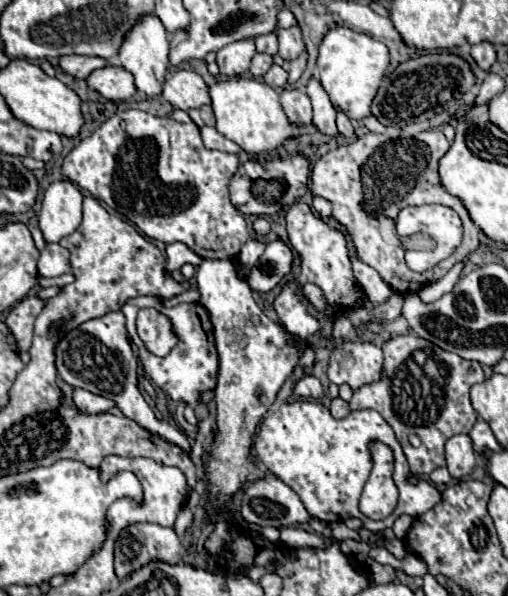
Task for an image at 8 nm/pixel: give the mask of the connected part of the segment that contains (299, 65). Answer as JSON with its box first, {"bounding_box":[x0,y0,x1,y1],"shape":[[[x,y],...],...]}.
{"bounding_box":[280,52,308,84],"shape":[[[306,52],[300,54],[296,60],[282,60],[280,66],[288,72],[288,84],[294,84],[302,76],[302,72],[306,68],[306,60],[308,60],[308,54]]]}

